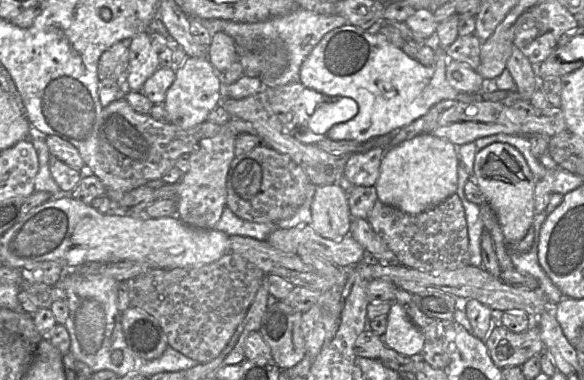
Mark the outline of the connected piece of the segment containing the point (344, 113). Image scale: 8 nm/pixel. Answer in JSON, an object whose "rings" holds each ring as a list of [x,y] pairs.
{"rings":[[[351,98],[329,99],[320,103],[310,118],[310,128],[315,133],[328,133],[334,125],[353,119],[358,112],[358,104]]]}

